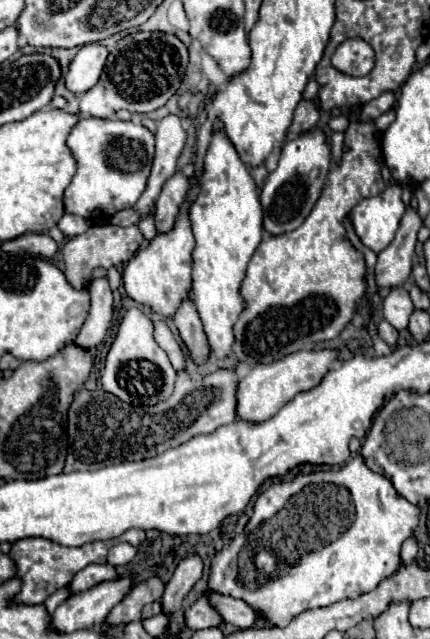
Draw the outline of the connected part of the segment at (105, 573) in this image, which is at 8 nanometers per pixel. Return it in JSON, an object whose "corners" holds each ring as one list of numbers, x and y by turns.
{"corners":[[90,564,88,568,84,568,82,572,78,572,74,576,74,580,70,582,70,590,72,590,72,594,84,592,84,590,90,590,92,586,96,586,104,580,112,580,116,576,118,576,116,568,110,564]]}

